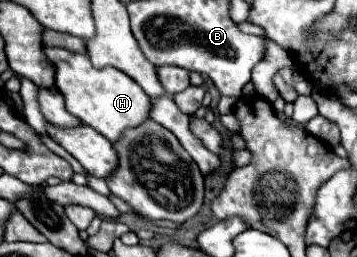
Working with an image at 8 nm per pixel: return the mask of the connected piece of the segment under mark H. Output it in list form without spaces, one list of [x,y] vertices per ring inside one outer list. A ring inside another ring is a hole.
[[[45,48],[47,58],[55,64],[55,86],[65,96],[67,110],[75,114],[83,124],[103,134],[109,142],[121,140],[125,130],[131,130],[149,120],[153,100],[143,88],[117,68],[93,68],[89,56],[75,56],[61,48]]]

